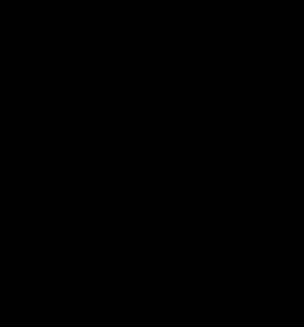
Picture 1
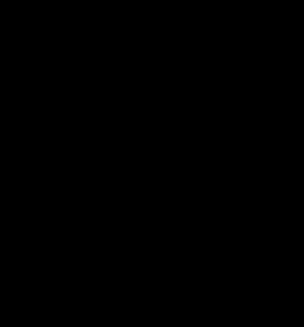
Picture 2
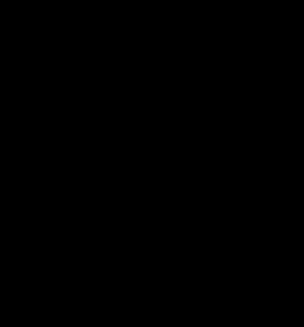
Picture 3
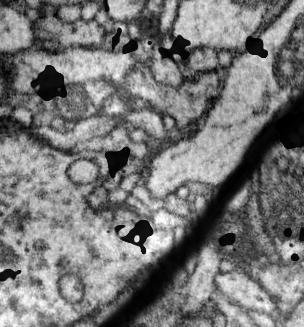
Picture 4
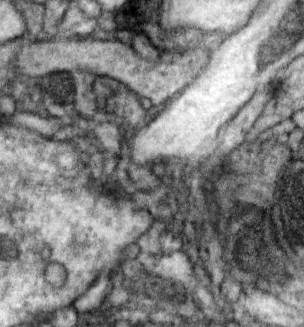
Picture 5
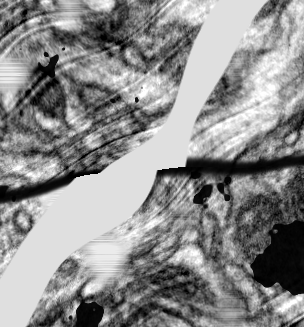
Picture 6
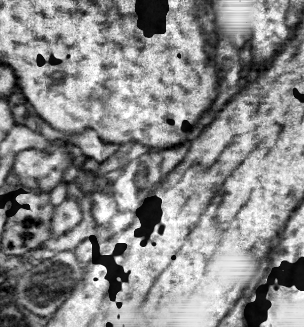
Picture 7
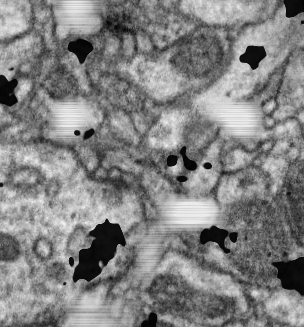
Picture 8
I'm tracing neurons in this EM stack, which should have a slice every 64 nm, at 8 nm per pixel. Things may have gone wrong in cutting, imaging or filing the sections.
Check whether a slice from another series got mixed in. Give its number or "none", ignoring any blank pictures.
7

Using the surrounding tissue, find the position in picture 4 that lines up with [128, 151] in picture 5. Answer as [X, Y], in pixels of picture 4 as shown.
[150, 169]

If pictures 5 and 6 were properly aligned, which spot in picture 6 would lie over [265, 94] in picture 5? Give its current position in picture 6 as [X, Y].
[289, 126]

